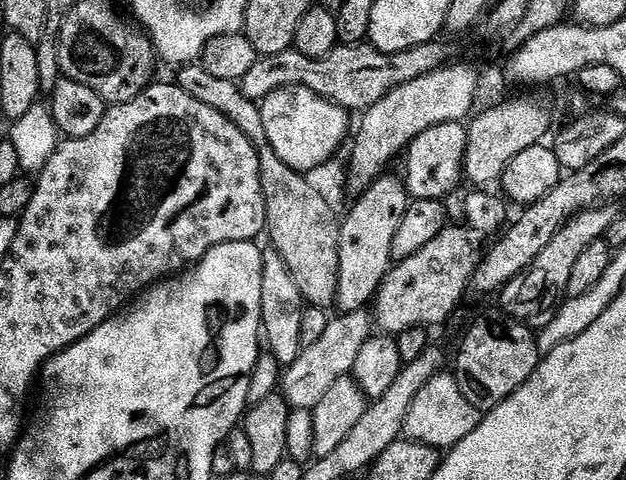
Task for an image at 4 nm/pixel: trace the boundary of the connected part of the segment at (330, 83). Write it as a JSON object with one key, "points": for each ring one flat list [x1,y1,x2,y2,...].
{"points":[[369,43,342,45,320,59,308,59,308,55,300,55,298,49,291,47,280,51,280,55,259,57,252,71,248,71,244,88,248,99,262,103,265,102,265,97,270,97,281,89,299,85,305,91,320,95,326,101,340,106,343,111,365,111,401,86,398,81,394,81,394,65,390,65,390,56,391,54,381,53]]}

